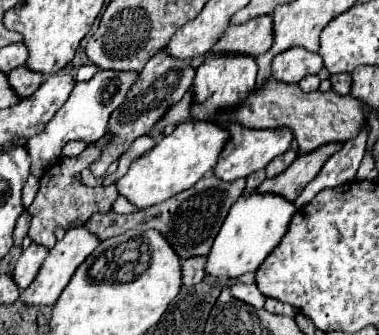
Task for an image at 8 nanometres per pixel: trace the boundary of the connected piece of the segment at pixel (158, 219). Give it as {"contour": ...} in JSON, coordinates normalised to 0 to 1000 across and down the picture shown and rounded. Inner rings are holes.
{"contour":[[[546,516],[541,528],[530,528],[504,564],[420,606],[388,624],[372,624],[361,636],[346,642],[314,642],[314,636],[251,636],[235,654],[235,684],[266,707],[266,713],[288,713],[298,701],[319,701],[340,684],[420,684],[456,731],[456,743],[467,749],[467,761],[478,773],[499,773],[515,761],[551,761],[562,713],[573,707],[609,612],[625,600],[625,588],[641,576],[646,564],[646,534],[620,534],[620,540],[588,540],[578,528],[567,528],[562,516]]]}

